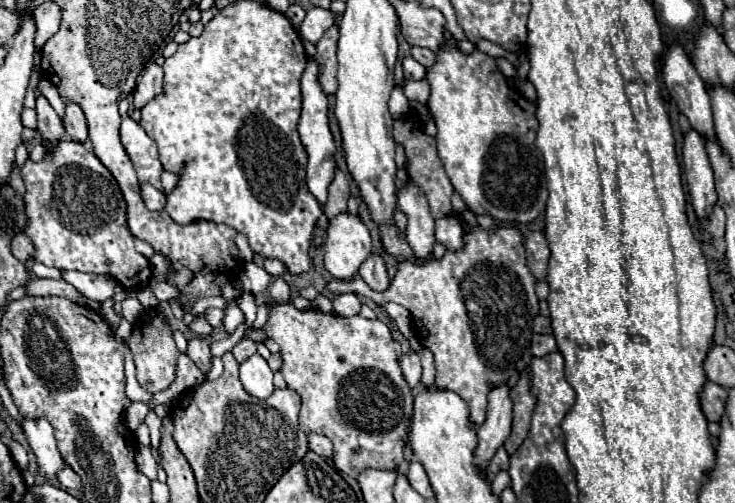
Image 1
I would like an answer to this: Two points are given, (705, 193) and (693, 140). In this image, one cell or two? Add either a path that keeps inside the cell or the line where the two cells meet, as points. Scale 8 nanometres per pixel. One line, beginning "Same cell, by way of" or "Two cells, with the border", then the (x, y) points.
Same cell, by way of (698, 168)

